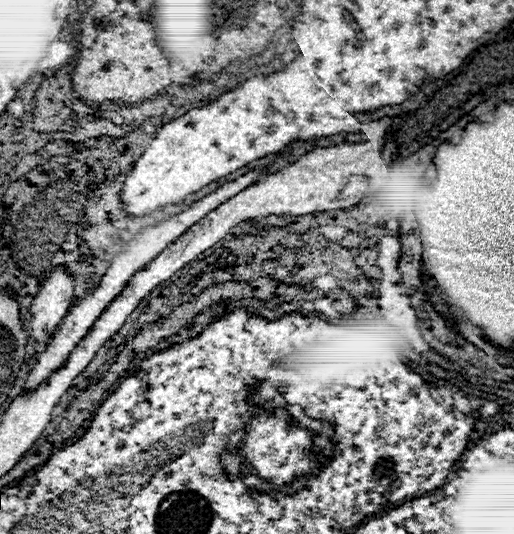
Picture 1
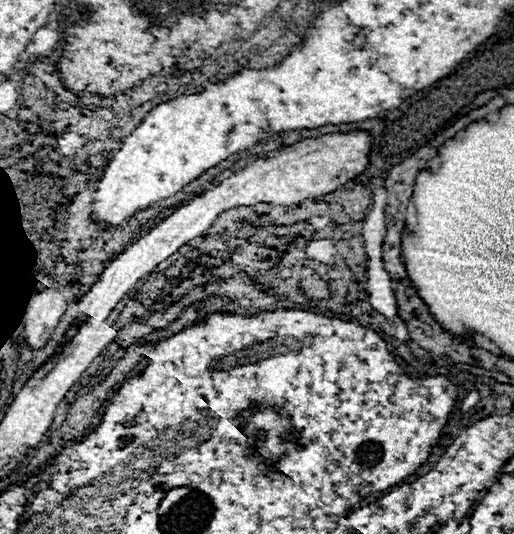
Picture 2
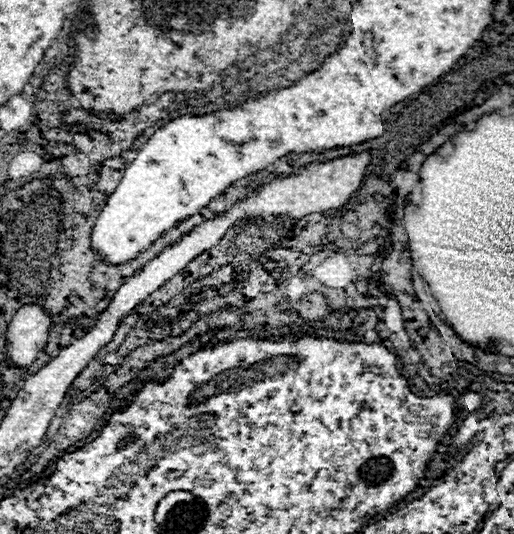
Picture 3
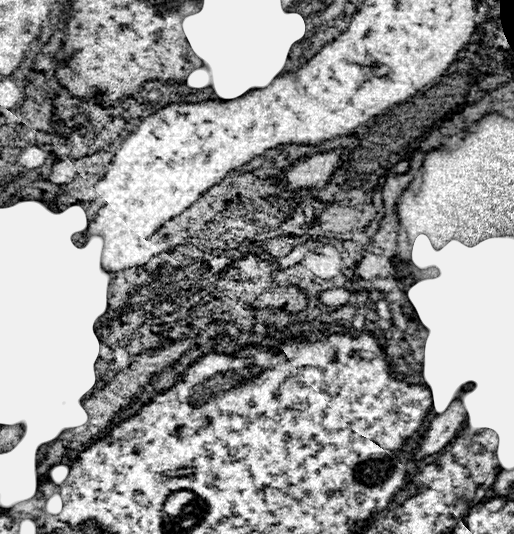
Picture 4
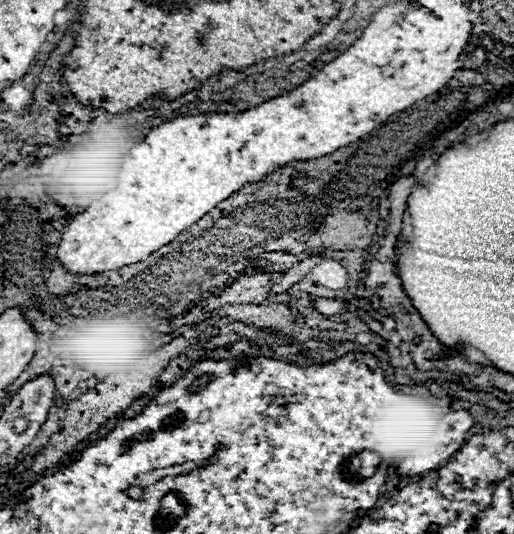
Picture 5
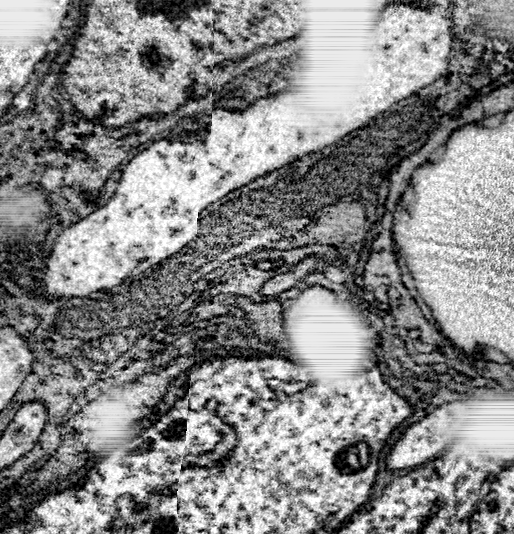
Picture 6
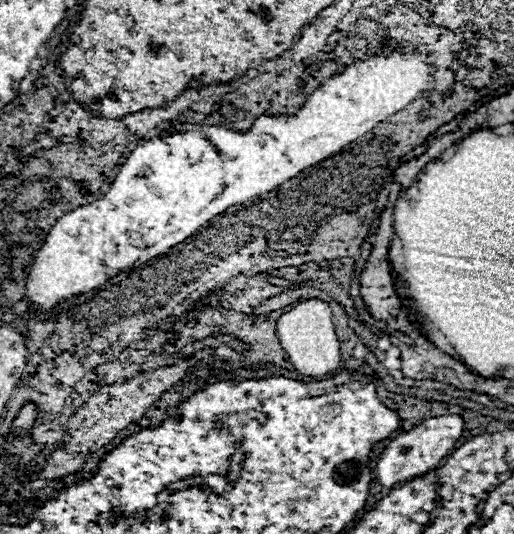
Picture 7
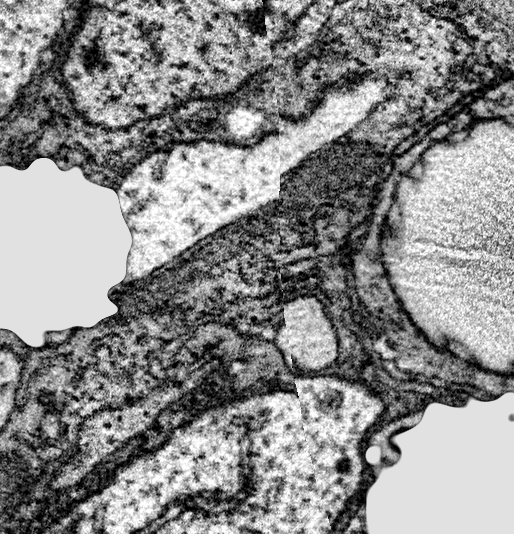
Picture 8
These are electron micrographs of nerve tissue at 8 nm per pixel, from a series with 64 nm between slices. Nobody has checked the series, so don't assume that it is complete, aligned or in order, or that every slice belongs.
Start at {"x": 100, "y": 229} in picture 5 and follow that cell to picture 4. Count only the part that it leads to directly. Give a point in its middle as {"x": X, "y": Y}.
{"x": 408, "y": 33}

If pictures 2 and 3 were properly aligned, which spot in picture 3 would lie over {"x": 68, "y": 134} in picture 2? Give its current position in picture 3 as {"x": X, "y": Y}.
{"x": 79, "y": 149}

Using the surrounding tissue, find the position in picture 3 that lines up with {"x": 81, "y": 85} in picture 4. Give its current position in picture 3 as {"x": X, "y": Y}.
{"x": 91, "y": 102}

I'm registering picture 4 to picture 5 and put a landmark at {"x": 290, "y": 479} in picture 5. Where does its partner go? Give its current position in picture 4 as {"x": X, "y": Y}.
{"x": 297, "y": 486}

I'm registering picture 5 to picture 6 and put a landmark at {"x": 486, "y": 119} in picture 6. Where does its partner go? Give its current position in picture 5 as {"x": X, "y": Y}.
{"x": 486, "y": 130}

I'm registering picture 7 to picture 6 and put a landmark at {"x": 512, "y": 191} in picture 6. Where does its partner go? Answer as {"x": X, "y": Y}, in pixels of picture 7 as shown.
{"x": 512, "y": 202}

